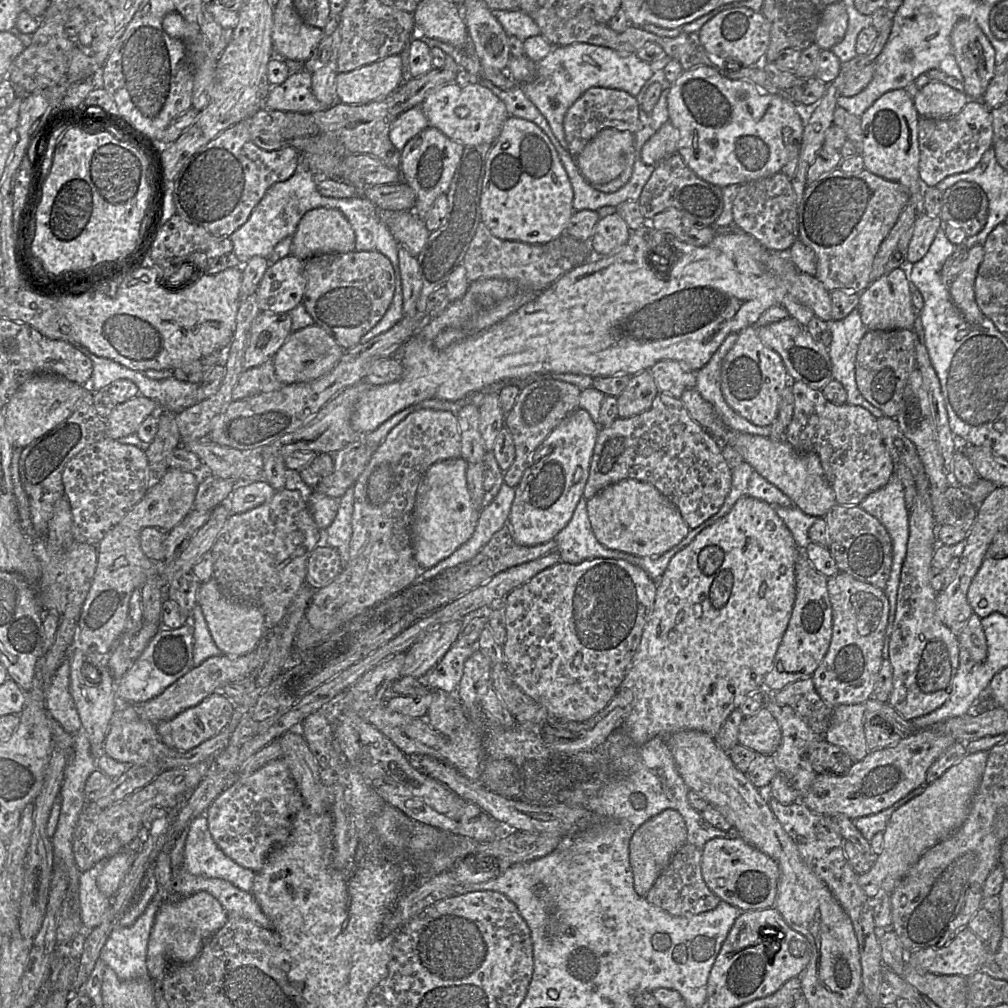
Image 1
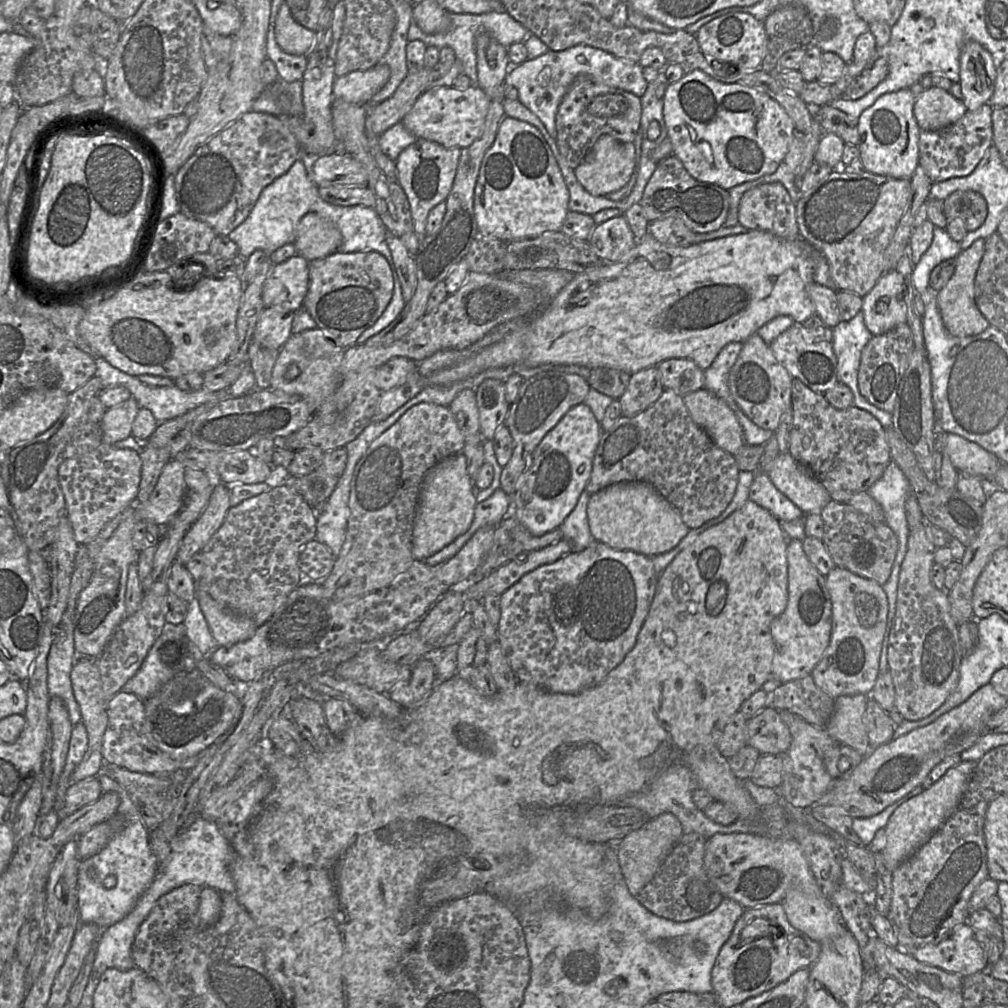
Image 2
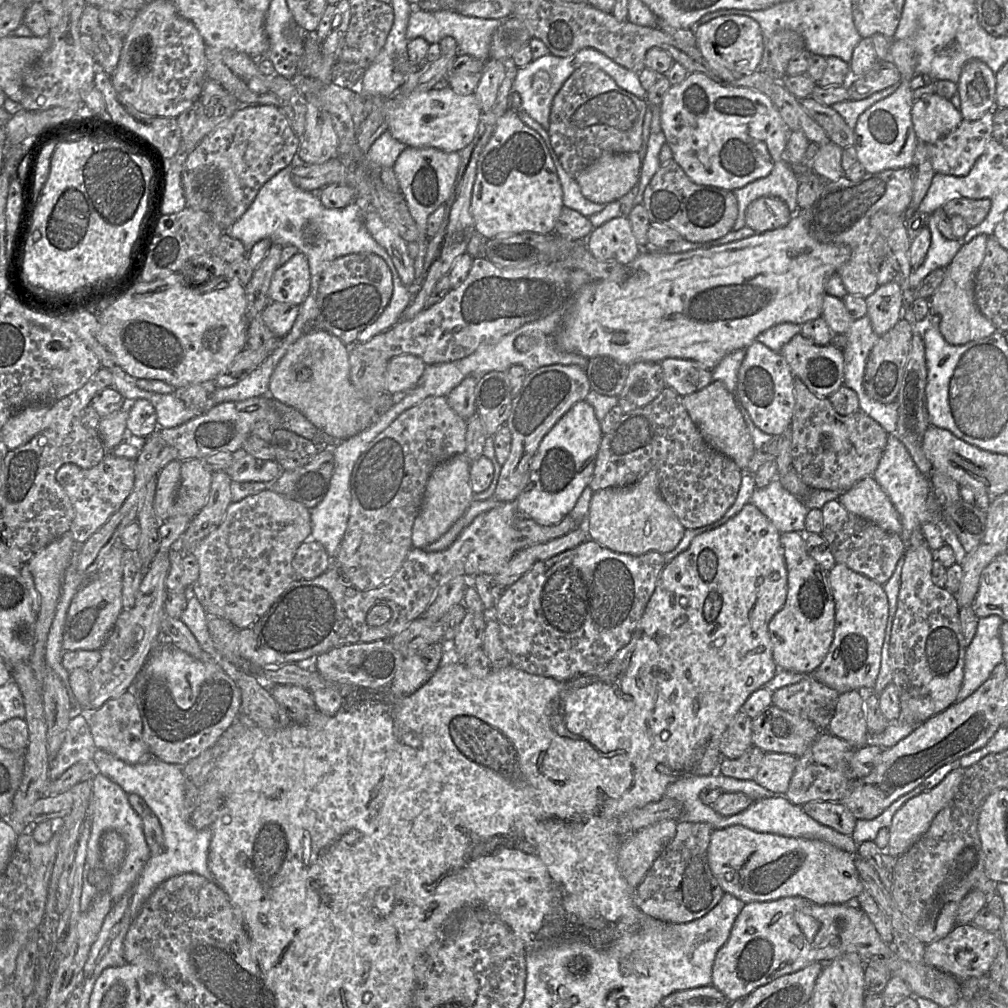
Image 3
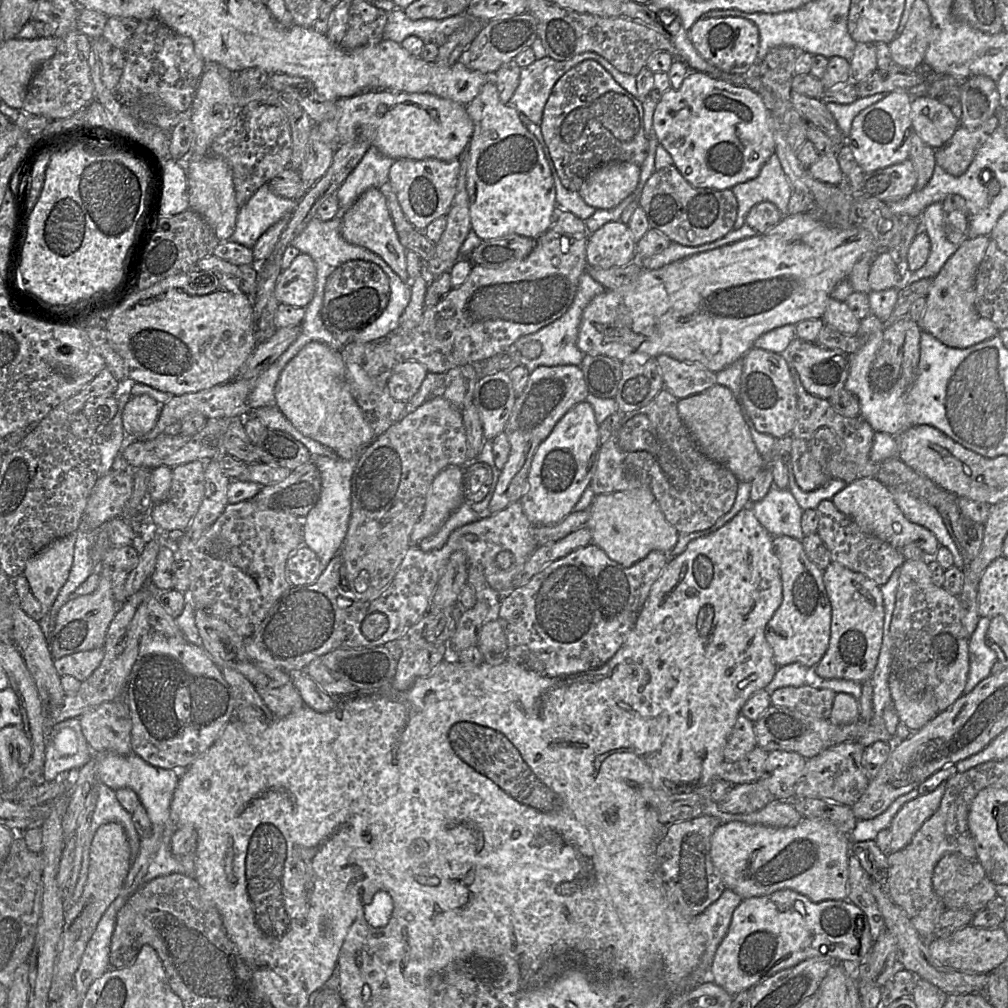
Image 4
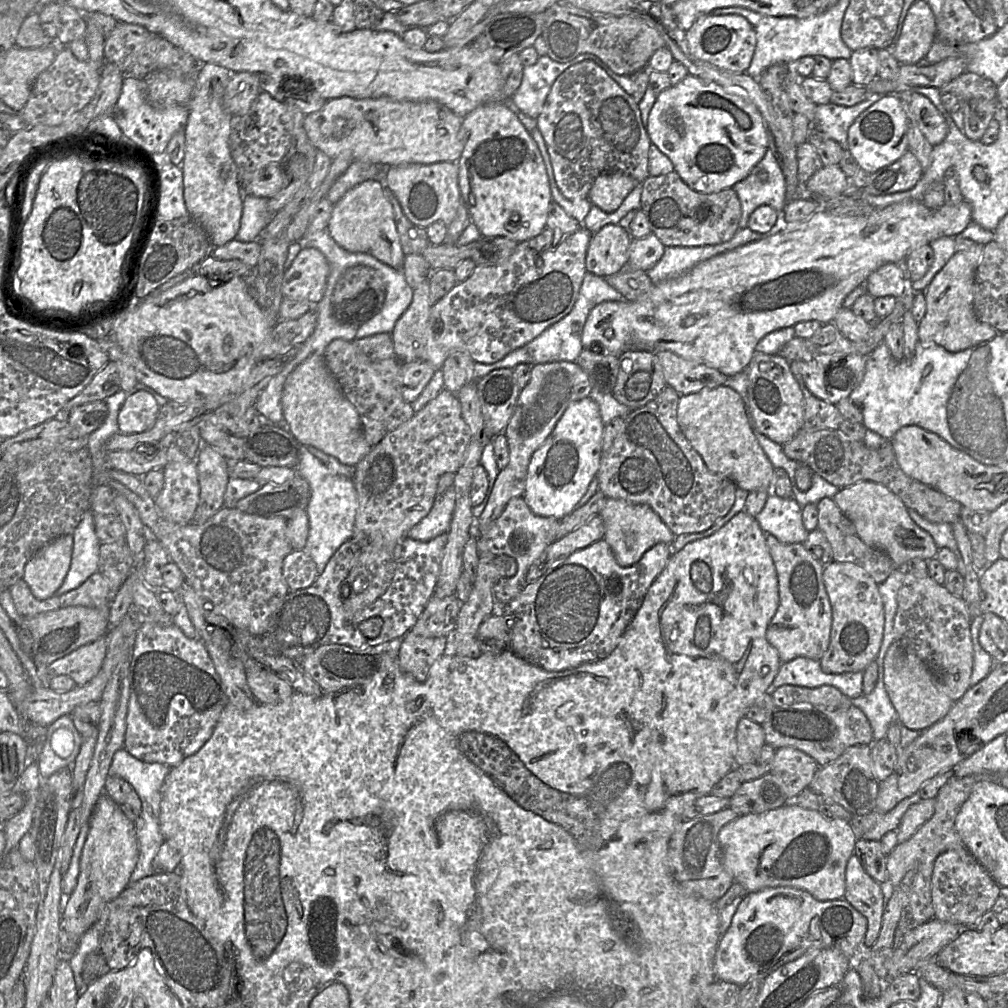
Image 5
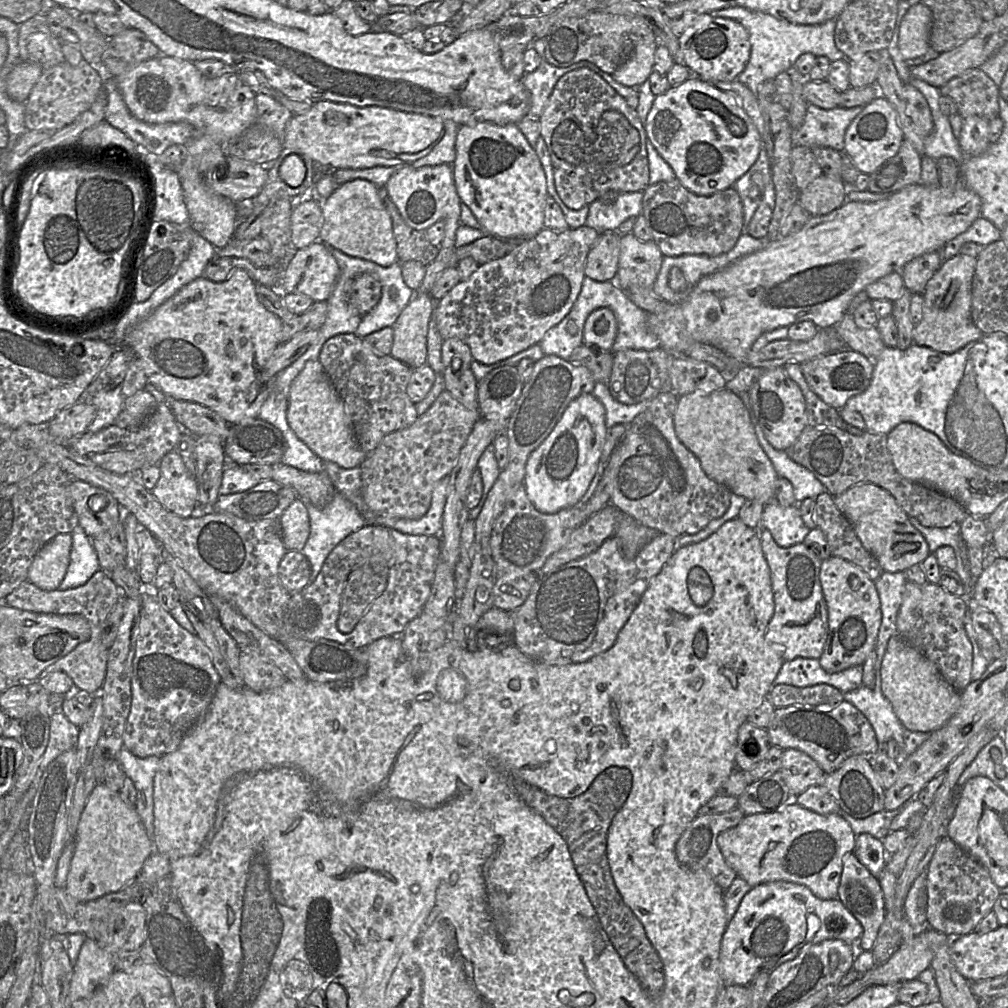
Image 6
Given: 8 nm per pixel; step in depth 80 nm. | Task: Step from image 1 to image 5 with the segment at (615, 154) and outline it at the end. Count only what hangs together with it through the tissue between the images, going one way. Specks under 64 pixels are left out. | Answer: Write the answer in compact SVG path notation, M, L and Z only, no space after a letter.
M606 173L599 175L593 182L588 199L606 213L617 210L628 194L639 183L623 173Z

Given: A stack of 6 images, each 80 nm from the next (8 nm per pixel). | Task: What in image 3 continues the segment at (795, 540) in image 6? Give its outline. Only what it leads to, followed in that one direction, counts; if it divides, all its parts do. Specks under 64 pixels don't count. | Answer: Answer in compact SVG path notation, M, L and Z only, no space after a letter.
M775 478L766 487L755 488L750 503L755 505L780 533L804 532L809 510Z

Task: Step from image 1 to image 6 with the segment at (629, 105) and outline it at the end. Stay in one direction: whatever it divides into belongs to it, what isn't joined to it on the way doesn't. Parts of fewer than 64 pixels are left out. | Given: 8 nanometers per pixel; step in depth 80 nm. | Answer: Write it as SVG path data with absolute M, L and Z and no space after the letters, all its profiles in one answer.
M580 68L563 75L556 83L547 105L539 118L540 134L547 146L552 167L556 191L562 202L572 210L579 210L600 199L608 192L627 193L644 191L649 185L649 163L645 141L648 138L636 109L631 108L626 101L600 75L589 68Z

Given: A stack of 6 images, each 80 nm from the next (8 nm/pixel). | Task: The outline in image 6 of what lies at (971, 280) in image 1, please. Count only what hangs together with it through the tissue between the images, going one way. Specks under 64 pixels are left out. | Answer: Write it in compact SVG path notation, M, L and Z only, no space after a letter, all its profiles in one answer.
M961 253L942 262L923 291L923 316L914 326L913 344L952 354L984 335L971 318L972 279L976 265L977 258Z

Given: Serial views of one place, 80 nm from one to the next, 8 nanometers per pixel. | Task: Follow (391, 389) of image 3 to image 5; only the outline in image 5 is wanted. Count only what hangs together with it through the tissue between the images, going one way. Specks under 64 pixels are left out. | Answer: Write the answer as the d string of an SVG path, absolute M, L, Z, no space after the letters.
M421 360L402 363L400 386L403 399L410 404L414 402L435 372L434 367Z

